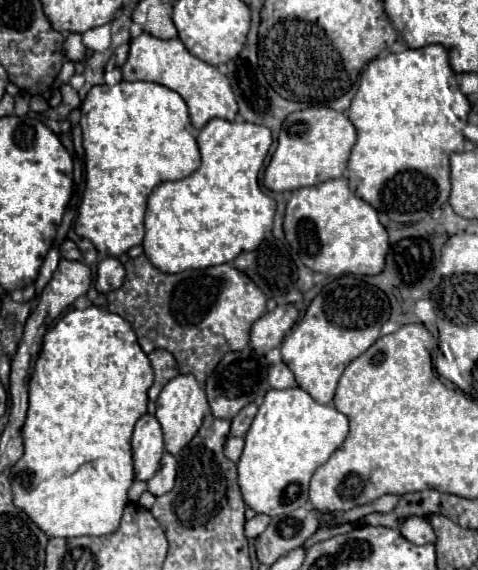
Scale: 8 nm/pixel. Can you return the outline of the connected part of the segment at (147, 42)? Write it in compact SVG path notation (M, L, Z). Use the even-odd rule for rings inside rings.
M147 32L131 40L129 58L121 66L123 80L145 80L145 82L157 82L163 84L177 94L183 96L183 100L189 106L191 124L199 130L203 128L211 118L223 118L223 120L235 120L237 116L237 100L233 96L231 84L225 74L221 74L215 66L205 64L203 60L189 54L189 50L183 46L179 38L173 40L161 40Z

